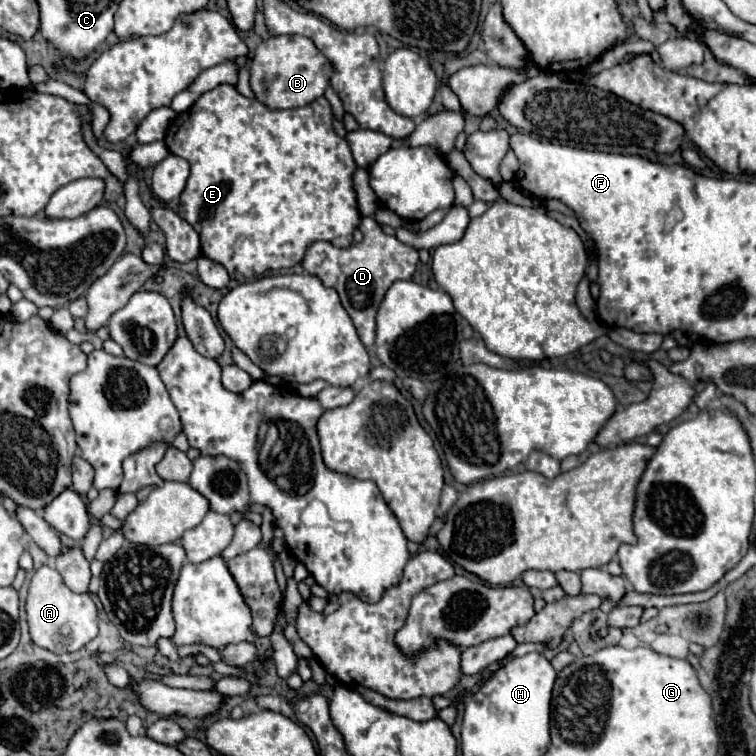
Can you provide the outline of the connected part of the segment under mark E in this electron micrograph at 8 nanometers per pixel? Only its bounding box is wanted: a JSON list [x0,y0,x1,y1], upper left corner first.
[164,84,360,282]

